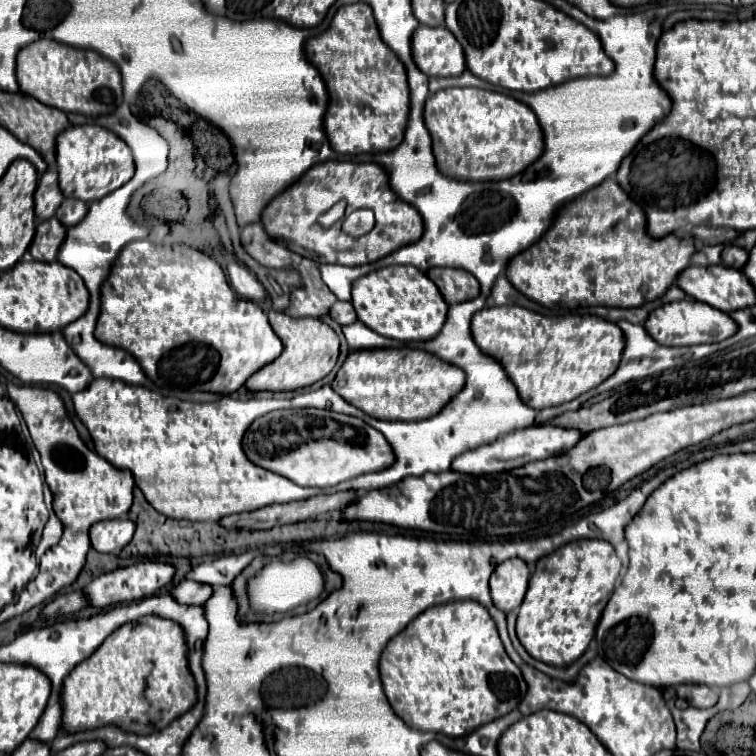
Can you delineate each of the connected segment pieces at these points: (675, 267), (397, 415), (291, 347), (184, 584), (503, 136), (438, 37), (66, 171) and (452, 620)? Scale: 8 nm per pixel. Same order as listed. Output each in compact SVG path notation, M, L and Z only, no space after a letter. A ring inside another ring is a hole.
M608 177L606 181L602 181L602 185L582 193L580 197L576 197L574 201L562 205L550 225L550 229L546 229L546 233L534 243L530 245L530 249L524 249L522 253L514 255L508 265L506 265L506 277L508 281L514 285L514 289L518 289L524 297L528 297L530 301L536 301L540 303L542 307L548 307L548 309L554 309L554 307L576 307L576 305L604 305L604 307L638 307L638 305L644 305L644 303L650 303L654 299L658 299L660 295L666 293L666 289L676 281L678 273L682 269L688 267L690 263L690 255L694 253L694 237L688 233L688 229L678 229L674 233L668 233L666 237L660 237L660 239L652 239L646 231L646 217L644 217L644 211L618 187L618 183L614 181L614 177Z
M410 347L402 349L356 349L350 351L344 365L340 367L336 379L332 381L332 389L344 397L350 405L366 411L376 419L386 421L422 421L436 415L464 385L466 375L460 367L446 363L434 357L428 351L418 351Z
M270 311L268 319L270 319L274 333L282 341L284 351L278 359L258 369L246 381L246 387L250 391L292 391L292 389L308 387L324 379L334 369L340 343L338 343L338 335L330 329L330 325L314 317L292 317L280 311Z
M180 581L170 595L182 605L204 605L212 595L212 587L194 581Z
M476 87L442 89L426 99L424 123L432 135L438 169L454 179L492 181L518 175L544 149L542 129L532 109L504 93Z
M420 25L412 33L412 57L428 77L452 77L466 71L464 51L446 27Z
M70 125L64 129L56 141L56 161L62 195L86 203L98 201L114 189L120 189L134 175L134 159L128 145L100 125Z
M450 601L420 613L386 645L380 659L380 675L384 693L404 723L420 731L436 731L450 737L464 737L480 725L510 713L526 695L526 681L520 669L506 655L492 617L476 601Z

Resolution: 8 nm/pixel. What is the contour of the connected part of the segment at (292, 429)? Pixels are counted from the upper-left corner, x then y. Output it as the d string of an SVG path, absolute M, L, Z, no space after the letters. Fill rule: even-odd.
M284 409L258 417L244 433L246 457L300 487L334 487L358 475L376 473L396 461L386 437L358 417L326 409Z

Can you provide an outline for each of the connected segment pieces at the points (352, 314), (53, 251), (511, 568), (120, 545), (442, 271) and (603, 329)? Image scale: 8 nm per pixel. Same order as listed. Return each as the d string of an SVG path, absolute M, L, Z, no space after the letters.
M336 301L330 309L330 317L340 323L340 325L348 325L348 323L354 323L356 321L356 311L352 307L352 303L346 303L346 301Z
M46 219L36 227L34 241L30 243L30 255L36 261L56 261L58 247L66 237L66 227L56 219Z
M508 559L500 563L490 577L490 593L494 605L504 613L520 607L528 589L528 579L530 569L522 559Z
M128 517L100 521L90 527L90 543L100 553L114 553L124 549L134 535L134 521Z
M432 267L426 271L426 275L438 285L446 303L474 299L480 293L480 285L478 285L476 277L464 269Z
M484 307L472 317L474 343L494 357L532 409L562 405L606 381L620 365L624 335L616 323L594 315L550 317L530 309Z

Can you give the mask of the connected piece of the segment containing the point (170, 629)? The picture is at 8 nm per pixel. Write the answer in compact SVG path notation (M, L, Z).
M142 617L116 629L86 661L82 661L62 683L62 731L96 729L98 725L118 725L126 733L150 735L164 729L196 703L196 683L186 661L186 641L182 627L162 617Z

